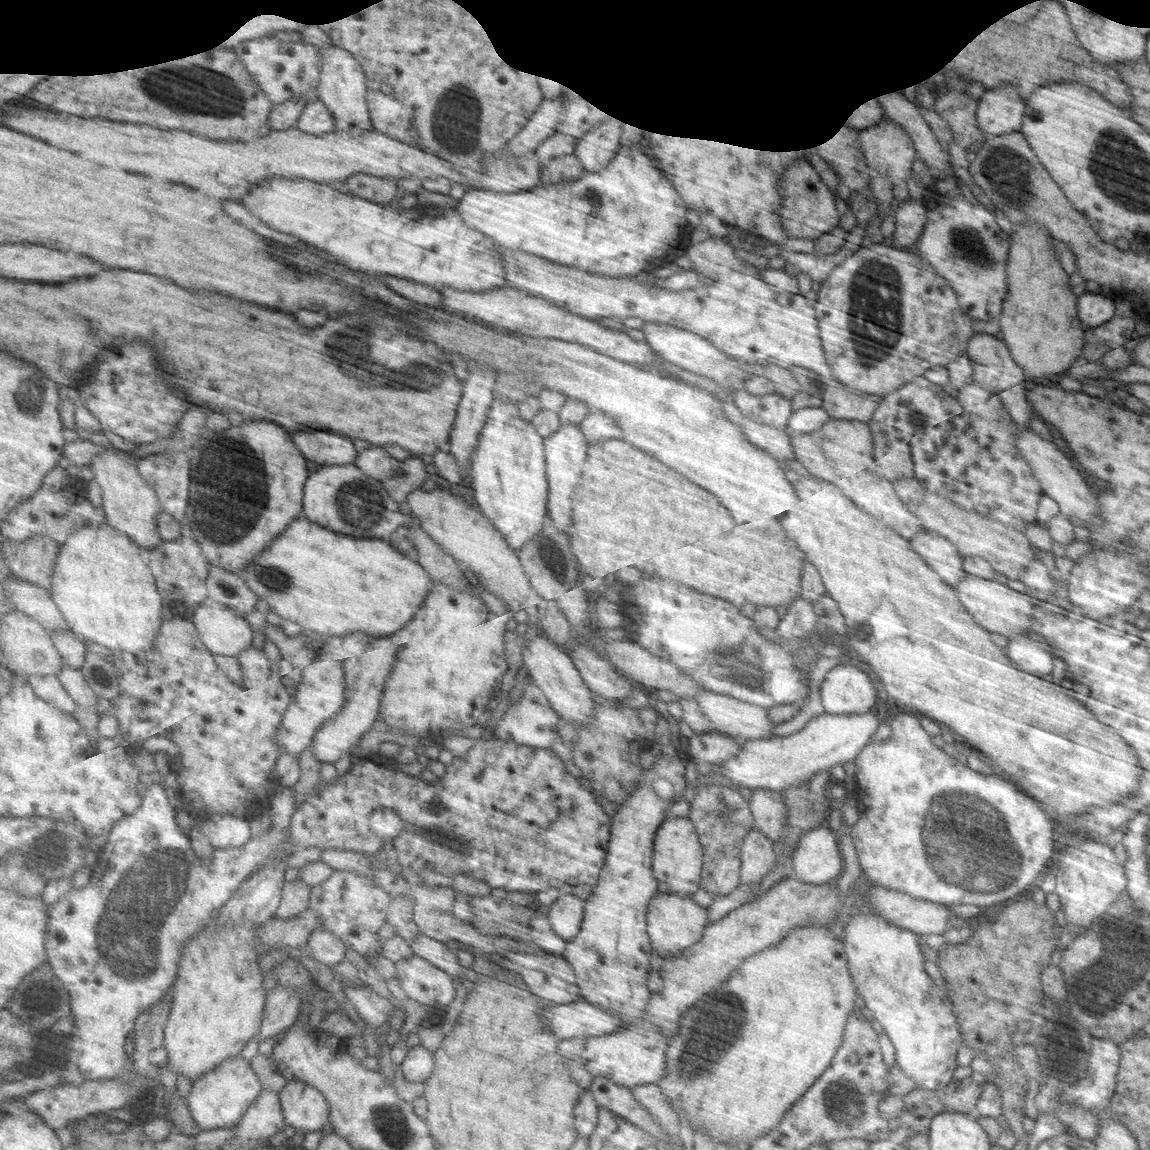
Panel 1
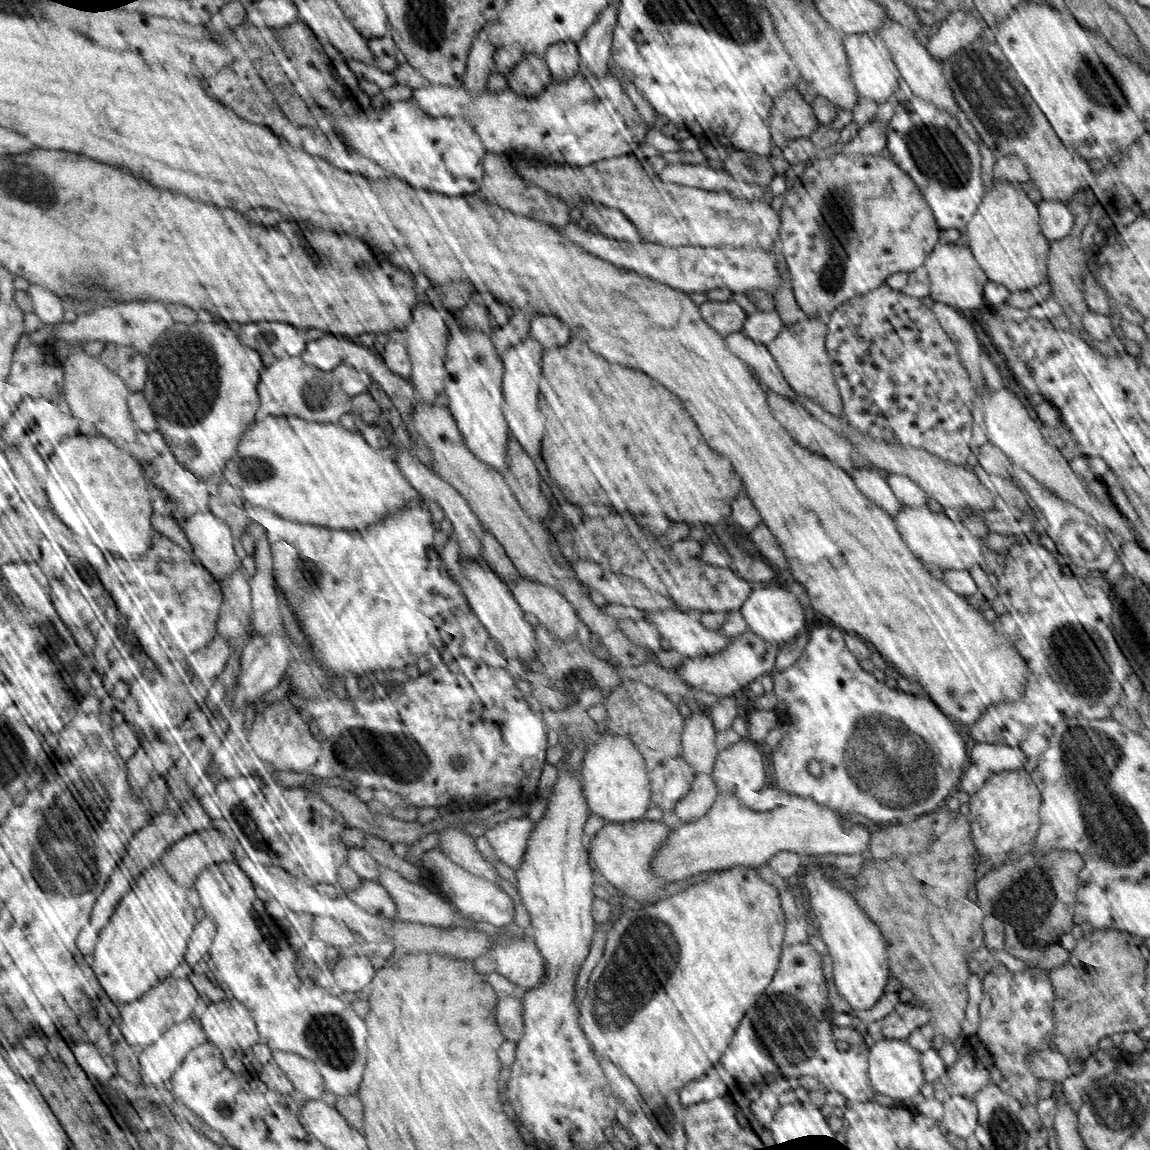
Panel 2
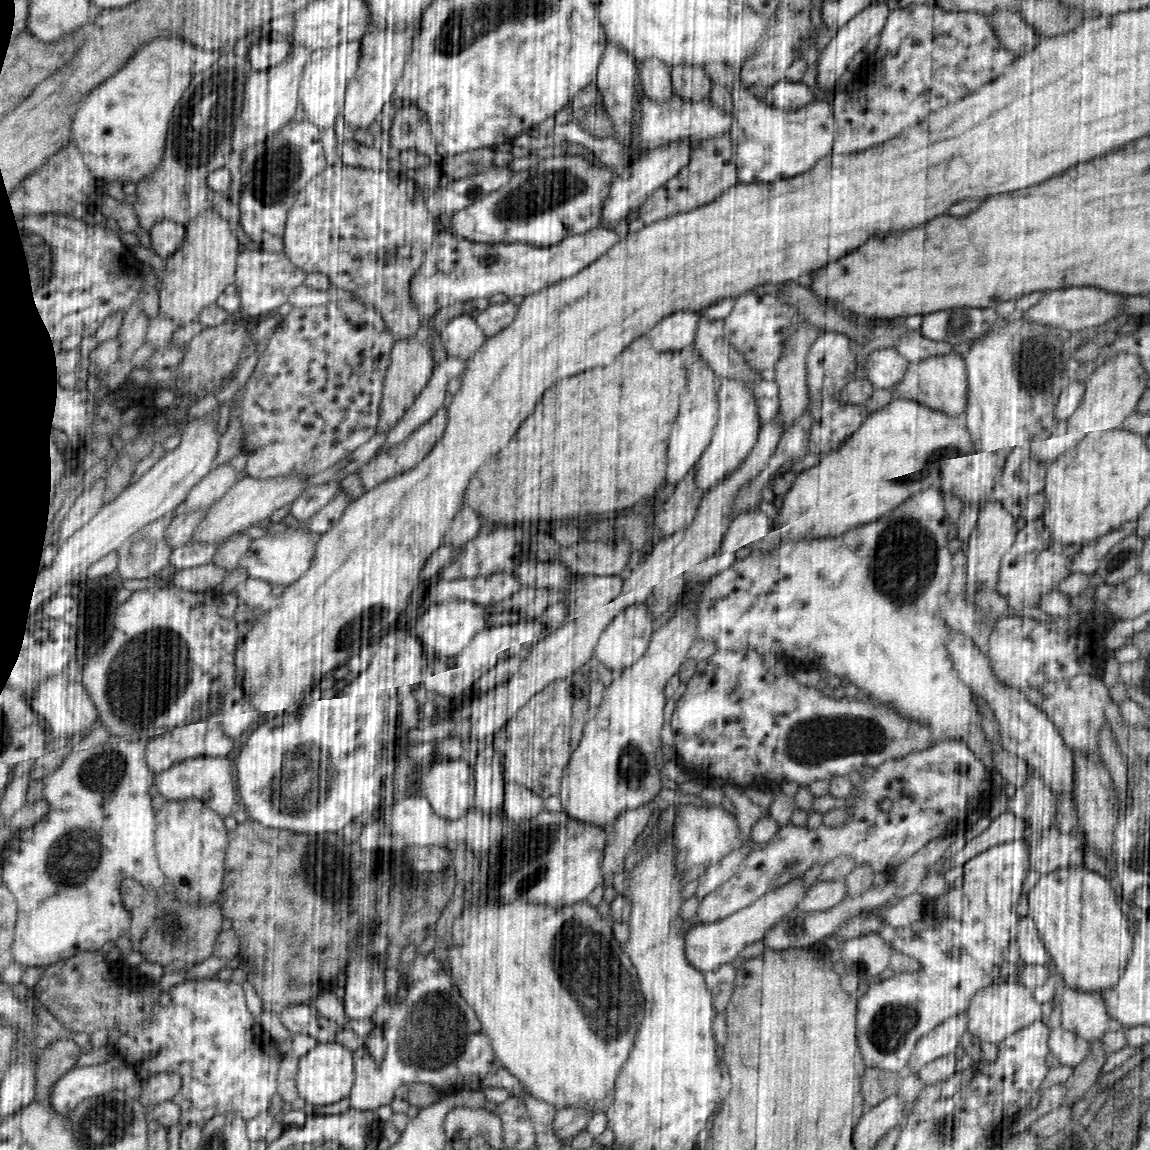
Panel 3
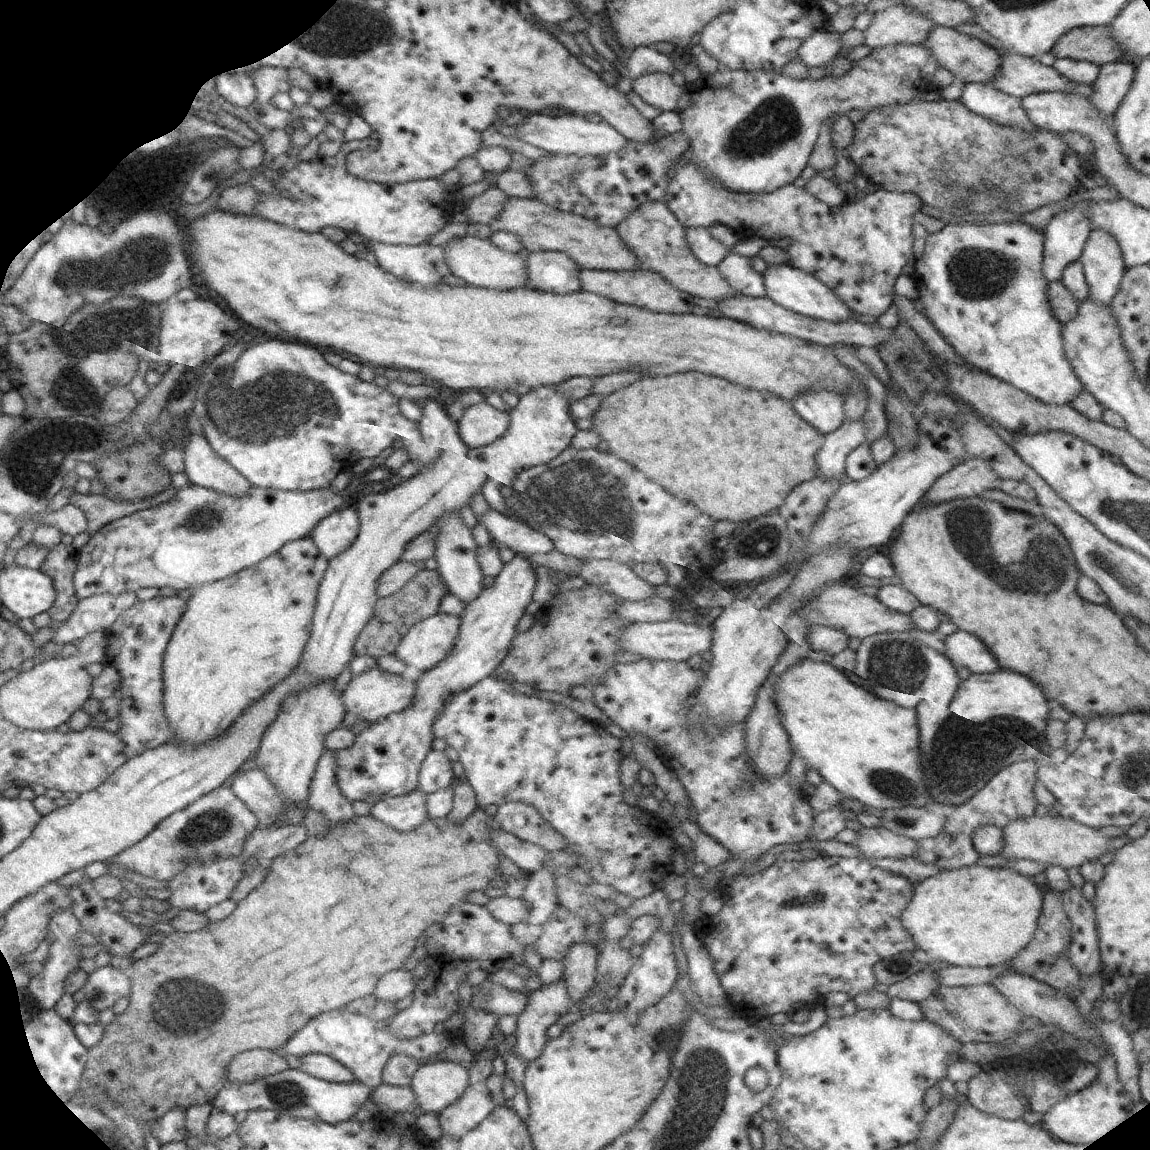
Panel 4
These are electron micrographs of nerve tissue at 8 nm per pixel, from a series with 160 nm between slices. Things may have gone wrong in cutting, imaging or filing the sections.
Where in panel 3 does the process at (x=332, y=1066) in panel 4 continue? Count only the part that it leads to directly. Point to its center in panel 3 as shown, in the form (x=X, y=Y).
(x=942, y=1041)

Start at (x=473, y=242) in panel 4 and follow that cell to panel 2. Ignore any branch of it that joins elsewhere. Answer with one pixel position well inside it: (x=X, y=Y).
(x=932, y=539)

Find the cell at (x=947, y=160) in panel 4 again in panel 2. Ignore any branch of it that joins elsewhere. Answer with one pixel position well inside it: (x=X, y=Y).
(x=791, y=118)

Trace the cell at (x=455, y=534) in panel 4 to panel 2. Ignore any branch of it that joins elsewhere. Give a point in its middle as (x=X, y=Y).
(x=722, y=674)

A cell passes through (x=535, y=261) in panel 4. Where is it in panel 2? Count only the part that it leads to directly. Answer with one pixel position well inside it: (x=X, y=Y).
(x=875, y=489)

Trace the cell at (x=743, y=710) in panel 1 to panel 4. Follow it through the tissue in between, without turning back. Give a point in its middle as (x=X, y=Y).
(x=503, y=531)

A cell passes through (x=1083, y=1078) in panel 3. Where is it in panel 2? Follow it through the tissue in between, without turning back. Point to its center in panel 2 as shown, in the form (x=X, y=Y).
(x=129, y=1057)

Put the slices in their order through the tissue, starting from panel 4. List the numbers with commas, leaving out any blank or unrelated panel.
4, 1, 2, 3

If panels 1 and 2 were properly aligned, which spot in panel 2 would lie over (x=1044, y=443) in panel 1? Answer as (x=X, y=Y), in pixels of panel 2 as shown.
(x=973, y=361)

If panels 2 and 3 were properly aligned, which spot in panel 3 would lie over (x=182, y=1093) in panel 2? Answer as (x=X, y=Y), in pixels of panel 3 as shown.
(x=1042, y=1074)

